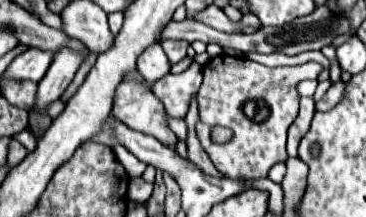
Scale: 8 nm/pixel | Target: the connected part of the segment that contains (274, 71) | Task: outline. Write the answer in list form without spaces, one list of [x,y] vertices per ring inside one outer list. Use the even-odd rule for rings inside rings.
[[[217,56],[203,66],[203,84],[197,92],[199,116],[197,136],[201,146],[209,154],[215,168],[227,178],[265,178],[269,168],[287,160],[285,138],[287,128],[295,120],[299,110],[299,94],[295,84],[301,80],[313,80],[323,70],[317,62],[305,62],[301,66],[267,68],[247,58]],[[225,126],[233,130],[233,140],[227,144],[211,142],[211,128]]]

